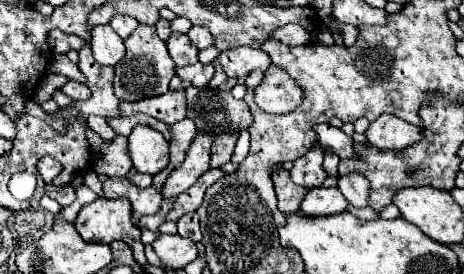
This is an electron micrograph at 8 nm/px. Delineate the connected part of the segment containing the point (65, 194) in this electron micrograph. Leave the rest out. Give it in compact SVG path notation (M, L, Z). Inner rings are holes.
M63 186L63 188L59 188L59 190L47 190L47 194L51 196L51 198L55 198L61 206L69 206L73 200L75 200L75 190L73 190L73 186Z

